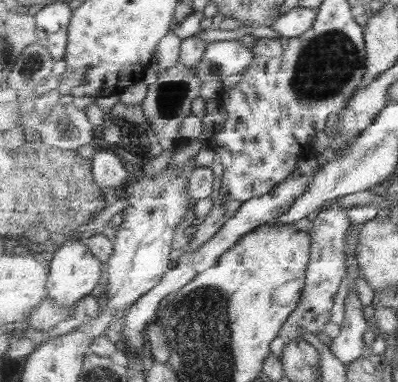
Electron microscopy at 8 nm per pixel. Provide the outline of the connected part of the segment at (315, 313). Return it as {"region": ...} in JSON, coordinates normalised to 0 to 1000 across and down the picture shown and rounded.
{"region":[[[837,531],[804,552],[789,579],[794,581],[791,607],[779,610],[789,639],[784,639],[779,696],[771,699],[769,754],[761,759],[759,785],[746,812],[731,819],[729,832],[721,835],[721,843],[709,853],[709,866],[701,872],[698,885],[688,890],[681,929],[706,935],[714,911],[731,893],[761,887],[761,861],[774,864],[779,874],[786,877],[812,861],[812,853],[832,838],[832,806],[837,806],[837,796],[842,796],[842,770],[847,770],[847,759],[852,759],[852,749],[857,749],[857,733],[874,720],[874,702],[867,688],[867,613],[872,613],[872,602],[879,602],[877,592],[884,592],[874,545],[862,545],[852,531]]]}

